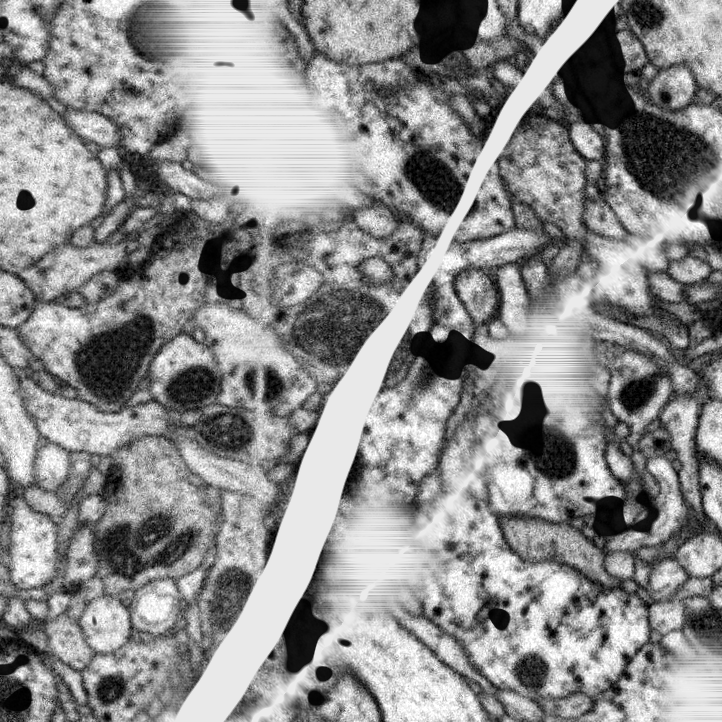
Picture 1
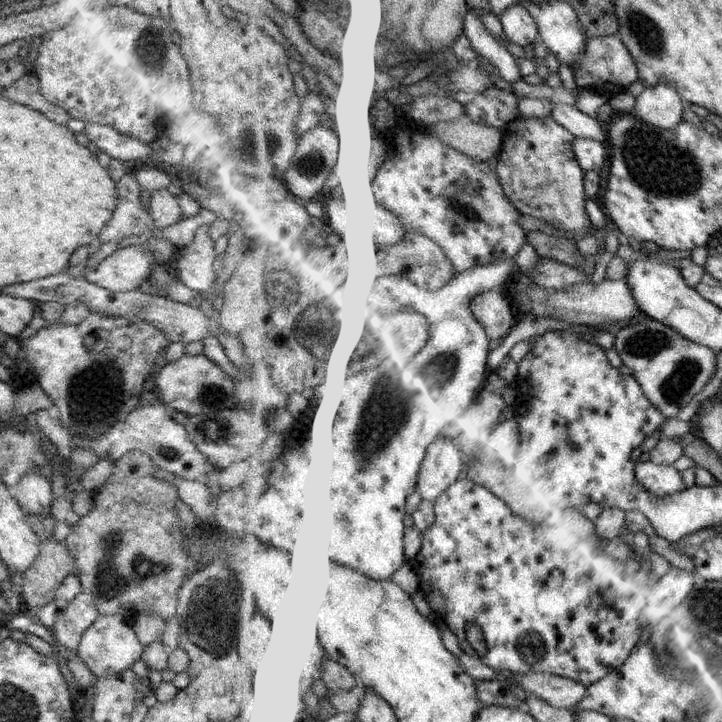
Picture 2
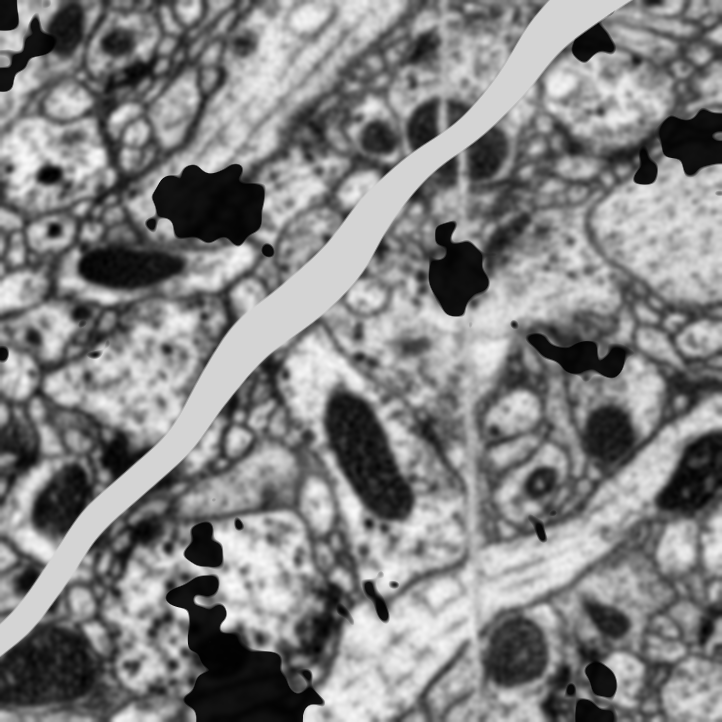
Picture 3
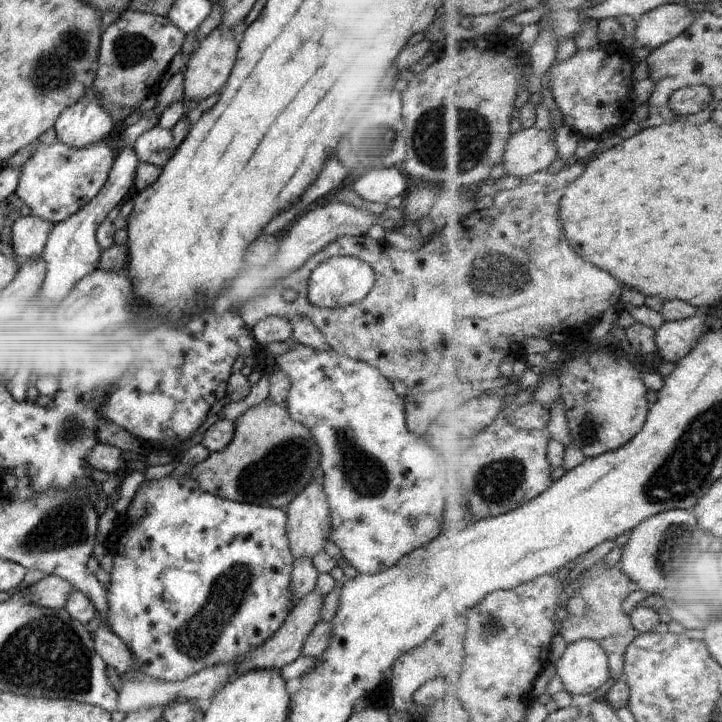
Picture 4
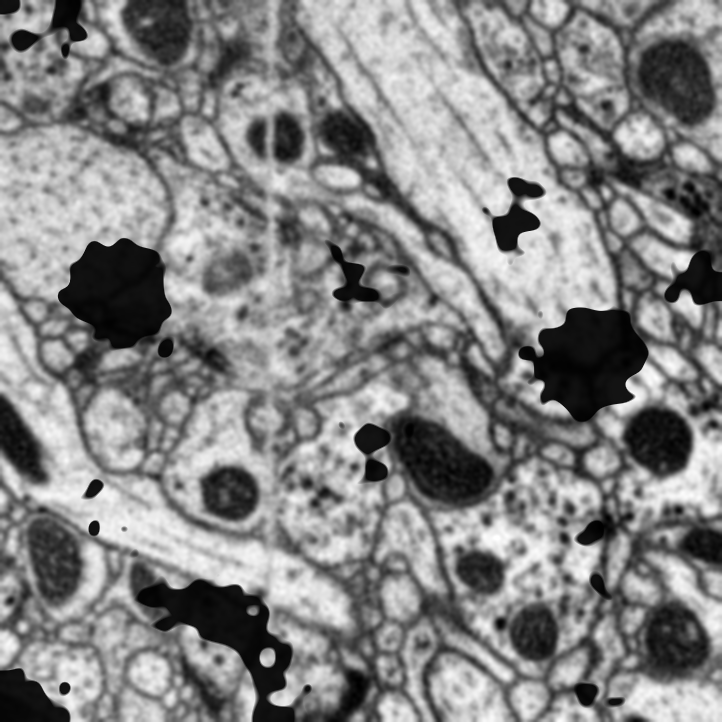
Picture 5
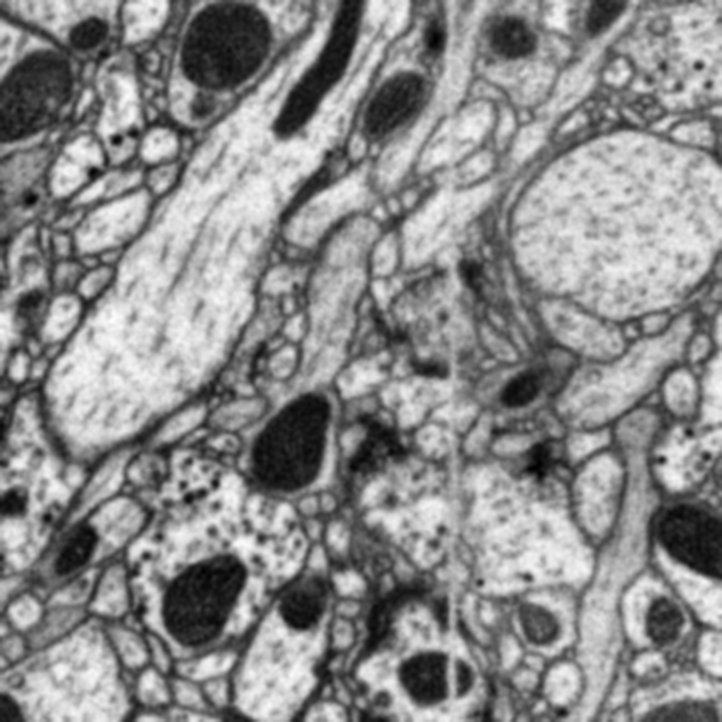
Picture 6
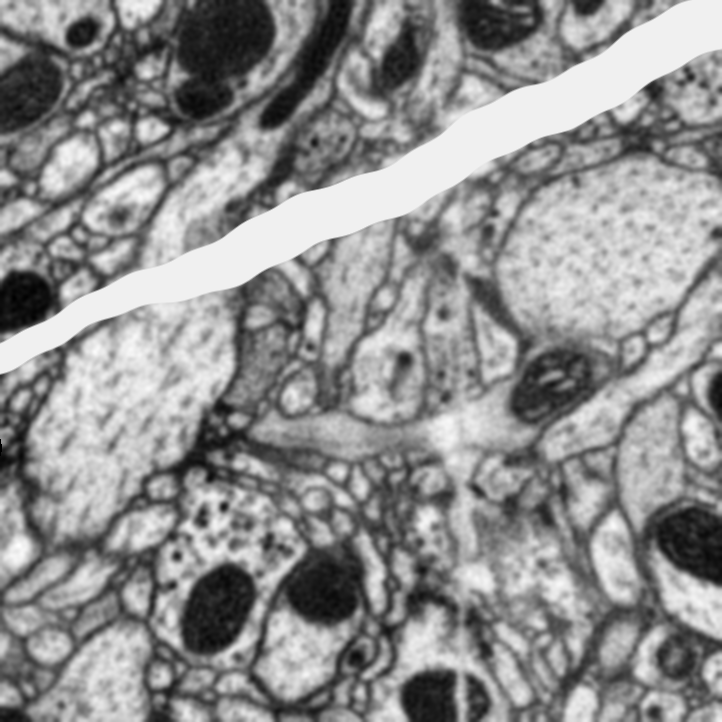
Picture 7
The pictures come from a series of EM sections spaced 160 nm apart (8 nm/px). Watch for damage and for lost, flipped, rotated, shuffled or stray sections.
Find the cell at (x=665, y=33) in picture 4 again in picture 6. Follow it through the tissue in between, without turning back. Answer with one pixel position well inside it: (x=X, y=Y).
(x=621, y=71)

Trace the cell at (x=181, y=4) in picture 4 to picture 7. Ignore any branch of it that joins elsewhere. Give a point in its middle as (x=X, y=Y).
(x=138, y=0)

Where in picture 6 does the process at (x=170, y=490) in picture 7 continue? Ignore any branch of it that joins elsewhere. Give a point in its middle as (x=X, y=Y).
(x=147, y=469)

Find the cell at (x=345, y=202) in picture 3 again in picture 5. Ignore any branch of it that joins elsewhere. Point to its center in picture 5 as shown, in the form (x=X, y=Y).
(x=336, y=175)

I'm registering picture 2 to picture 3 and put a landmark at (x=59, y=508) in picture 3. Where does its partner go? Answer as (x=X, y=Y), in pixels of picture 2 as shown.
(x=669, y=525)

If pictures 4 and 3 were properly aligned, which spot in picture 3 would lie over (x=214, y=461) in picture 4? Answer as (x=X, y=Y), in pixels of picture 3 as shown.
(x=223, y=469)

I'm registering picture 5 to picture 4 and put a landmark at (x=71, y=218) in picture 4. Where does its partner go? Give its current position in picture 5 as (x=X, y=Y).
(x=650, y=218)

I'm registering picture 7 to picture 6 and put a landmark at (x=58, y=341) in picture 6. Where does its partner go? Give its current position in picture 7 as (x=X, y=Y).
(x=64, y=354)

